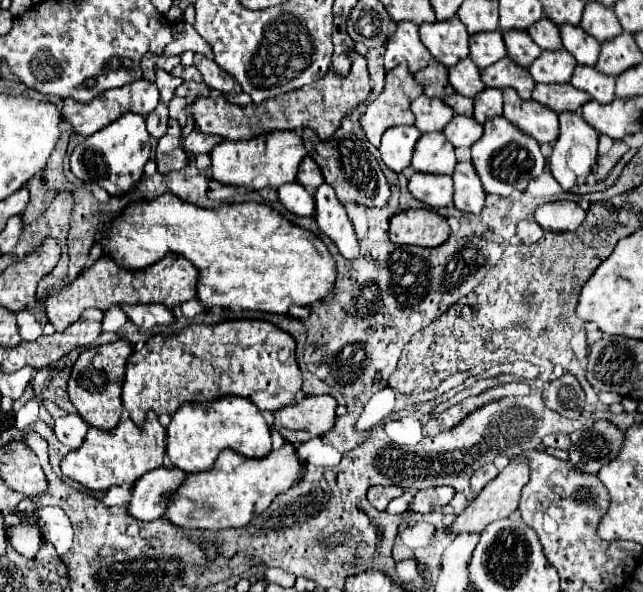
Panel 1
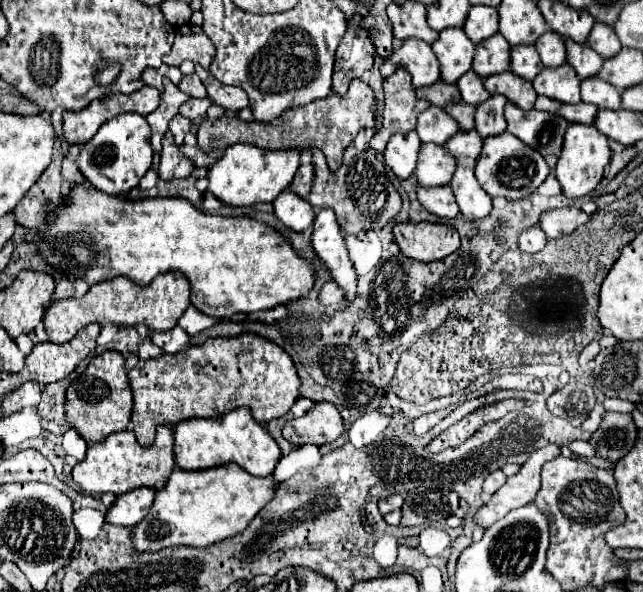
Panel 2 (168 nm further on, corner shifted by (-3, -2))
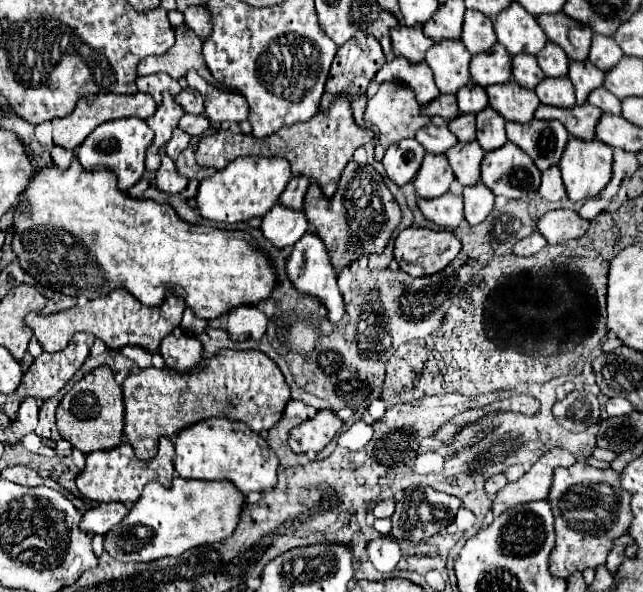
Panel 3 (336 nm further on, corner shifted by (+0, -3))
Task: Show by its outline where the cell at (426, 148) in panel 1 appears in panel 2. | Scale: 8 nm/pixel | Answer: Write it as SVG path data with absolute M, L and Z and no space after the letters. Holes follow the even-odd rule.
M424 143L420 147L420 163L416 165L416 179L422 187L448 185L456 169L456 159L446 147L436 147L434 143Z

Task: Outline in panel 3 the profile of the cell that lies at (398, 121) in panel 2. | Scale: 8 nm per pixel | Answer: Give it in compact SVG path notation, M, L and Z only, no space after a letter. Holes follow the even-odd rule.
M393 82L379 84L379 90L367 100L367 110L365 110L365 118L379 130L377 146L375 146L377 162L383 158L385 150L391 144L397 144L403 138L415 138L415 132L419 128L425 128L425 124L429 124L429 118L425 118L419 110L421 110L421 106L417 104L413 92L407 86L397 86Z

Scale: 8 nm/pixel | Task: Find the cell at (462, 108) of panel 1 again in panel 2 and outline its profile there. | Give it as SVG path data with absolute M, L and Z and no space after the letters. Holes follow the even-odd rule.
M460 101L460 103L448 103L448 107L444 107L444 109L458 121L460 129L464 129L464 131L474 129L474 109L476 107Z

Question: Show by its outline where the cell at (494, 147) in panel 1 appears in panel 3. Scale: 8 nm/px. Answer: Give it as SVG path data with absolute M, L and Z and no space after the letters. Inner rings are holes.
M507 142L505 146L485 154L481 164L481 182L495 194L505 198L523 198L541 184L541 172L521 148Z

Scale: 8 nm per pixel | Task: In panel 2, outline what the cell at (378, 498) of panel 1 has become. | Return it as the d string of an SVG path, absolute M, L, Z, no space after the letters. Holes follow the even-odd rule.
M390 495L390 497L386 497L386 499L380 499L380 503L378 503L378 507L380 507L380 513L382 515L386 515L388 511L394 511L394 509L400 509L402 507L402 503L404 503L404 499L402 499L402 495Z

